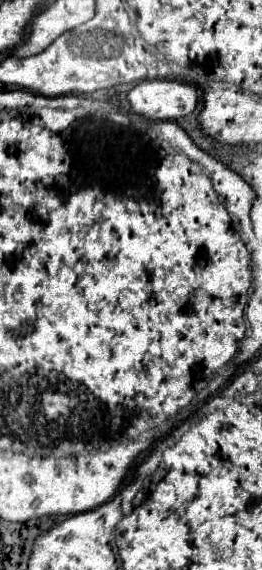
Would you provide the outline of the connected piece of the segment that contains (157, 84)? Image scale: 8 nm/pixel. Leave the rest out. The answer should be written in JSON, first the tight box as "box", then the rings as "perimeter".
{"box":[127,79,197,121],"perimeter":[[[145,79],[127,93],[127,101],[139,115],[155,121],[171,121],[185,117],[195,109],[197,91],[179,81]]]}

